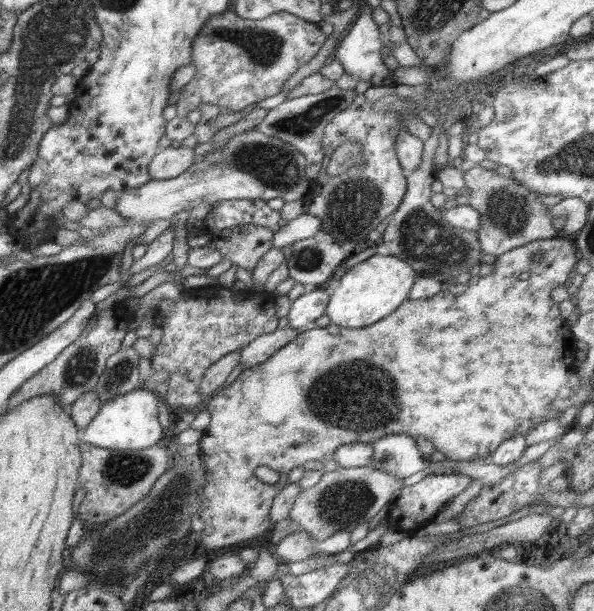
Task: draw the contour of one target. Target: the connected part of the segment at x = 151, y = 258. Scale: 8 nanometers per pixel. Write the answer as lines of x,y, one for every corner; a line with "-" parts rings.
170,225
160,235
147,245
144,255
139,259
132,260
127,271
124,271
119,277
120,281
127,281
134,273
144,271
152,265
165,263
170,259
170,253
173,247
174,225

